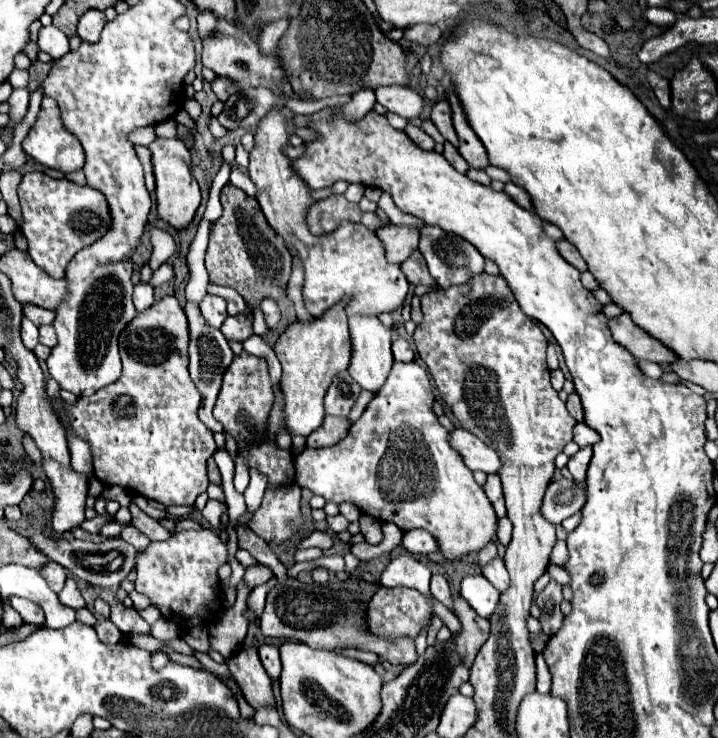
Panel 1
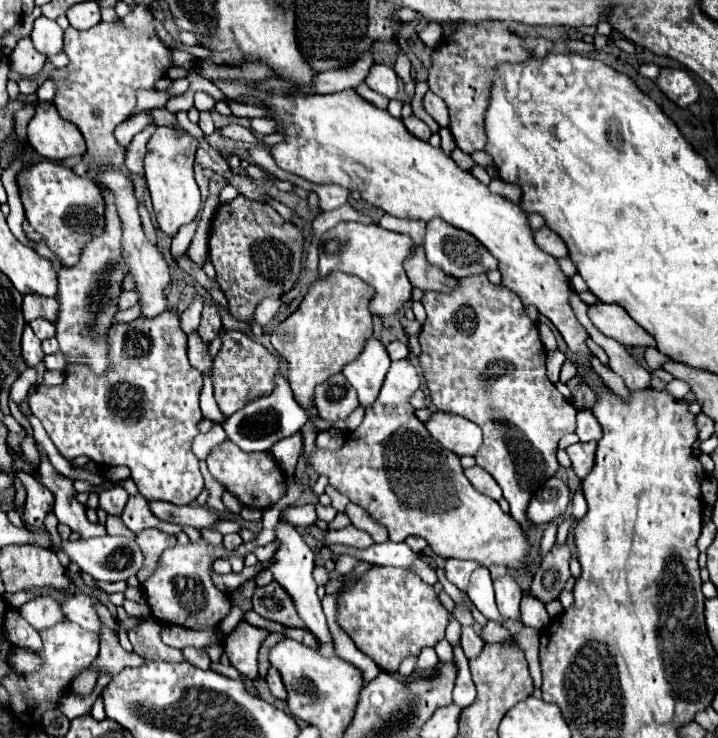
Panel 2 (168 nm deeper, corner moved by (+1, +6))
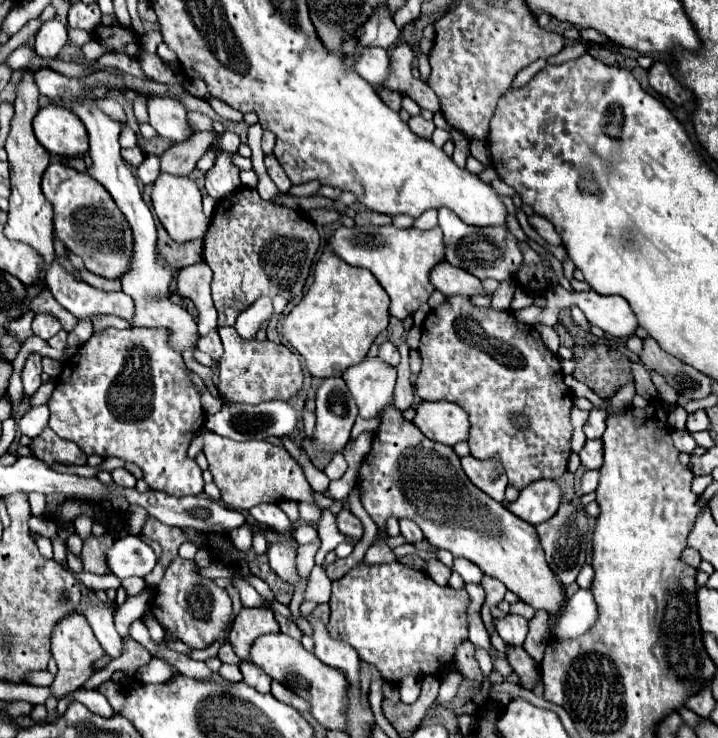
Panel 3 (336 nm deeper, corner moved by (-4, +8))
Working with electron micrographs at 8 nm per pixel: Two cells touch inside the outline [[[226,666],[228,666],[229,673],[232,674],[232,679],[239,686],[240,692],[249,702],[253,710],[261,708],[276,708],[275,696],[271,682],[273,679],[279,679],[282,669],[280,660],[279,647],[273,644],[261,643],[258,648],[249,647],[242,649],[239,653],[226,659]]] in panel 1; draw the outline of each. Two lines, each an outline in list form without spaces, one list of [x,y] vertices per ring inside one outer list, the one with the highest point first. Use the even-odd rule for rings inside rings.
[[[267,642],[261,643],[257,649],[262,666],[267,674],[269,674],[269,677],[271,679],[279,679],[282,669],[279,647]]]
[[[249,647],[226,659],[229,673],[253,710],[276,708],[271,682],[273,679],[262,666],[258,649]]]

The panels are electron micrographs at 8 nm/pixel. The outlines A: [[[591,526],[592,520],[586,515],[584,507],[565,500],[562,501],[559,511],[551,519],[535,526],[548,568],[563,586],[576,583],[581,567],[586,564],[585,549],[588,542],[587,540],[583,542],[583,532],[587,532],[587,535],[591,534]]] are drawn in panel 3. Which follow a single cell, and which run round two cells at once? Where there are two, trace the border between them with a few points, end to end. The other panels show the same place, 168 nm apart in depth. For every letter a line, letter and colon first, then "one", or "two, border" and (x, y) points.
A: one

